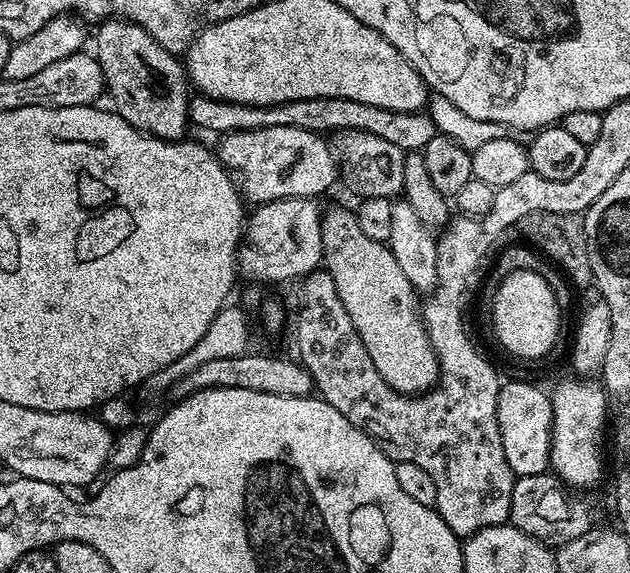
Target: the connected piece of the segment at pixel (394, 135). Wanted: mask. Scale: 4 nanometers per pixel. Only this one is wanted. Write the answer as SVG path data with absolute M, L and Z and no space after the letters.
M194 94L190 97L190 122L196 129L203 128L206 132L225 134L236 131L260 130L264 127L288 126L299 127L301 130L312 131L319 134L333 134L344 130L364 130L374 134L376 138L384 138L392 142L392 146L400 146L407 154L418 154L426 149L428 142L436 135L432 118L425 112L401 112L400 110L384 110L384 106L368 106L364 102L352 102L352 98L308 98L287 104L274 104L271 108L264 106L244 106L236 102L224 102L211 96Z

